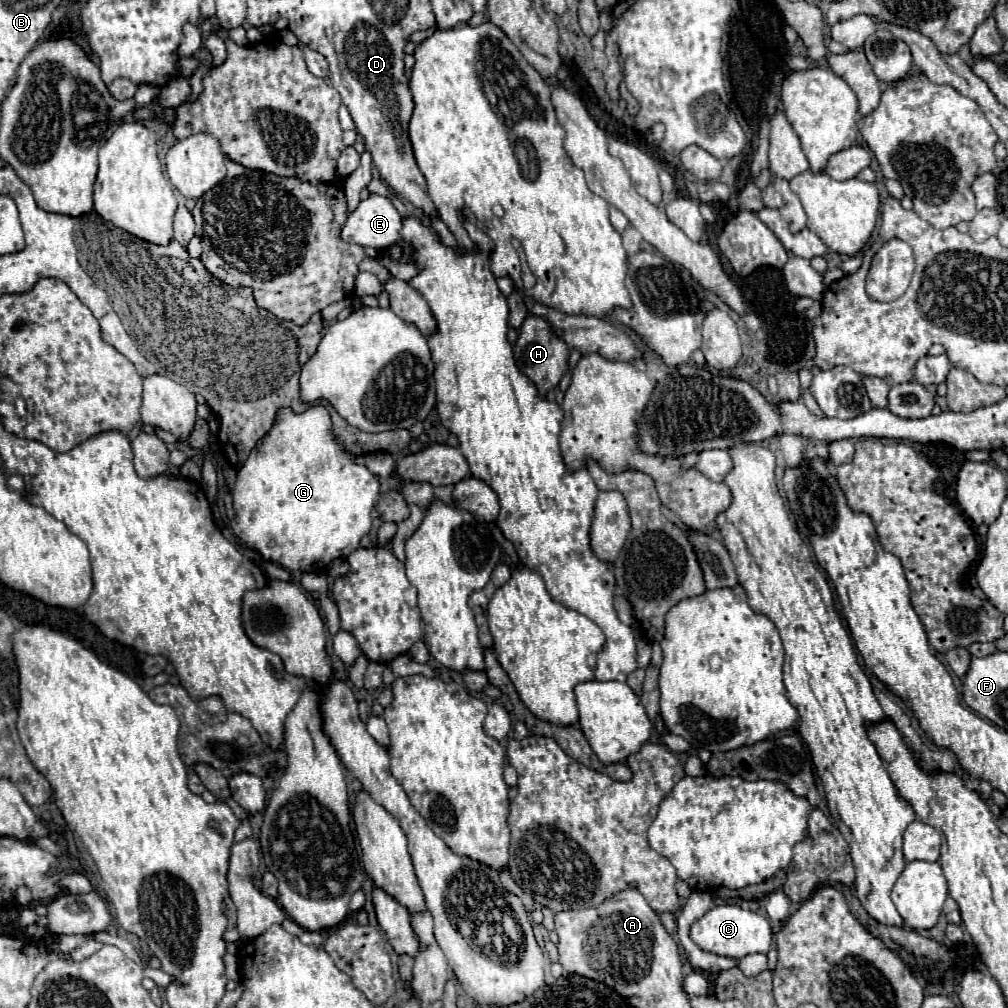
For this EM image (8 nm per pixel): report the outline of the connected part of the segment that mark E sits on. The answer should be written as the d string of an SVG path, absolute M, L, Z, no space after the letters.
M370 195L360 201L354 213L342 227L342 239L362 247L386 249L400 239L402 217L390 203L380 195Z

